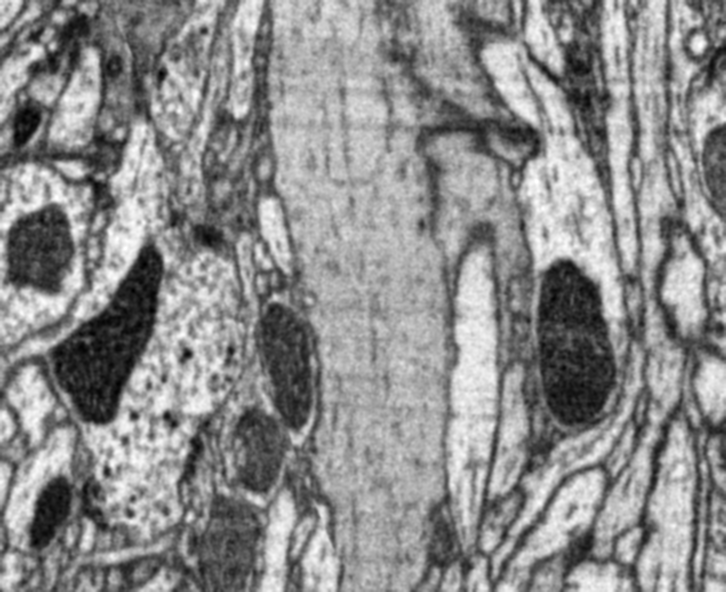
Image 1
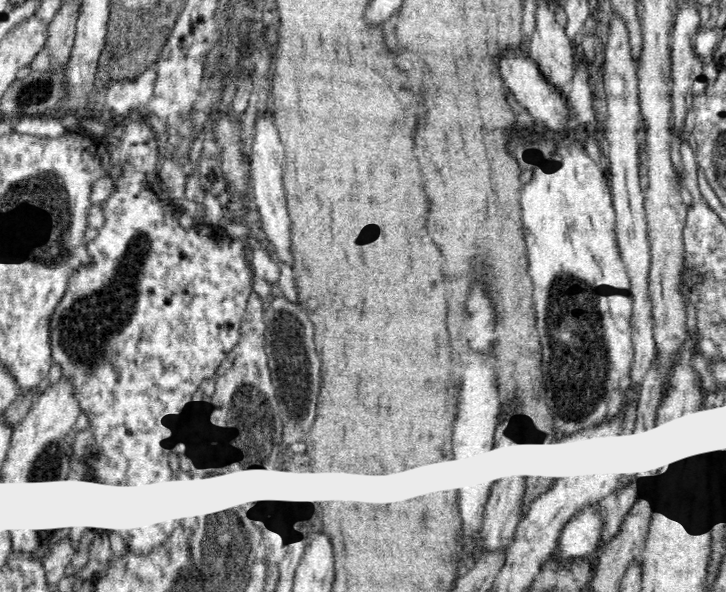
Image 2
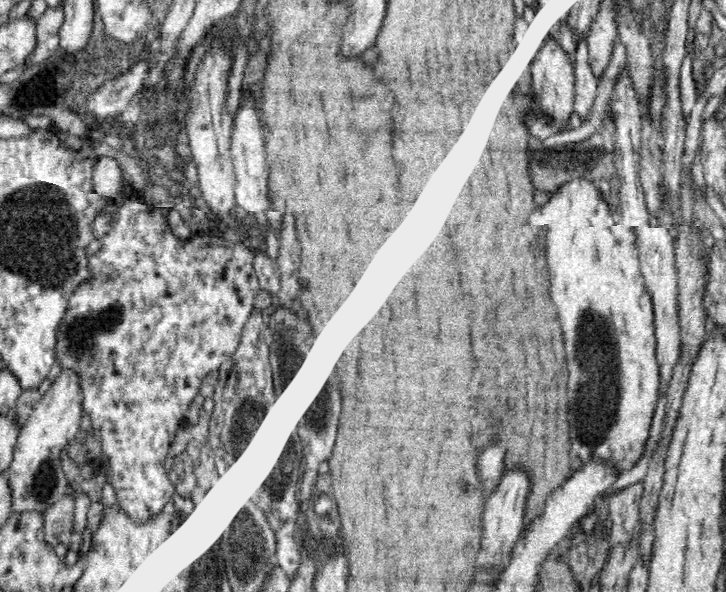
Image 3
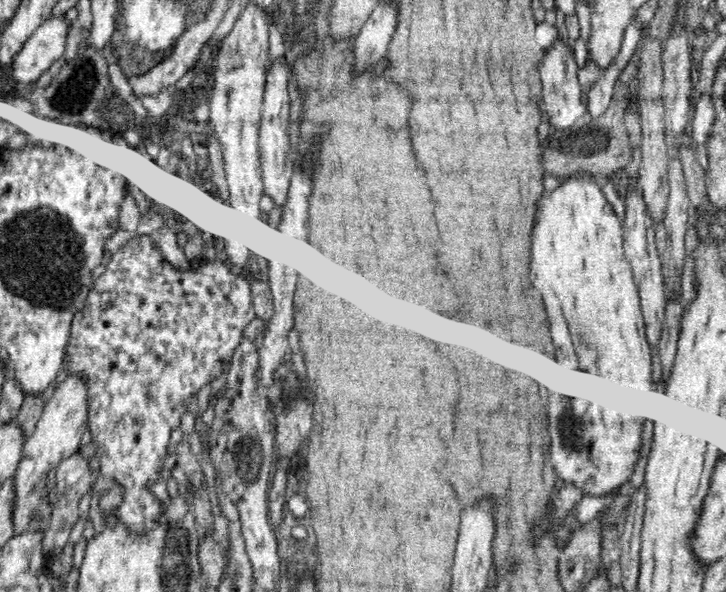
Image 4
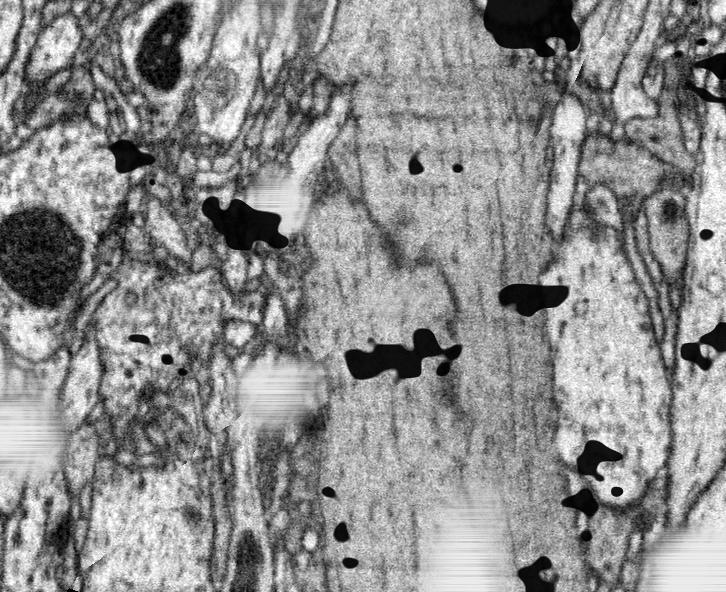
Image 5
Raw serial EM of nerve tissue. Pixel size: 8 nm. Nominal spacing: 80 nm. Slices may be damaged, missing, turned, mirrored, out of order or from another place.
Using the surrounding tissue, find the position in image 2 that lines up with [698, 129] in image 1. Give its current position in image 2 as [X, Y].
[702, 128]

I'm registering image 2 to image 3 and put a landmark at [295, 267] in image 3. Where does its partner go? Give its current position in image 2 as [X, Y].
[295, 268]

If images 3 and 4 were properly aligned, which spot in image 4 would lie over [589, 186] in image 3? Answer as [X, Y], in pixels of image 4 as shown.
[590, 168]

